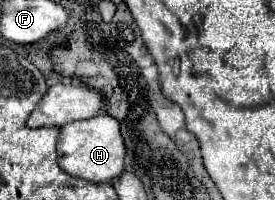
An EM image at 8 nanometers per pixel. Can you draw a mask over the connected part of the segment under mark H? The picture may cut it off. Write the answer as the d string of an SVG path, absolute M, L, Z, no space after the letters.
M100 113L86 121L74 121L62 125L56 143L56 153L58 153L60 169L64 169L72 177L86 179L92 183L108 183L124 171L122 163L126 157L126 147L120 135L120 125L108 113Z

